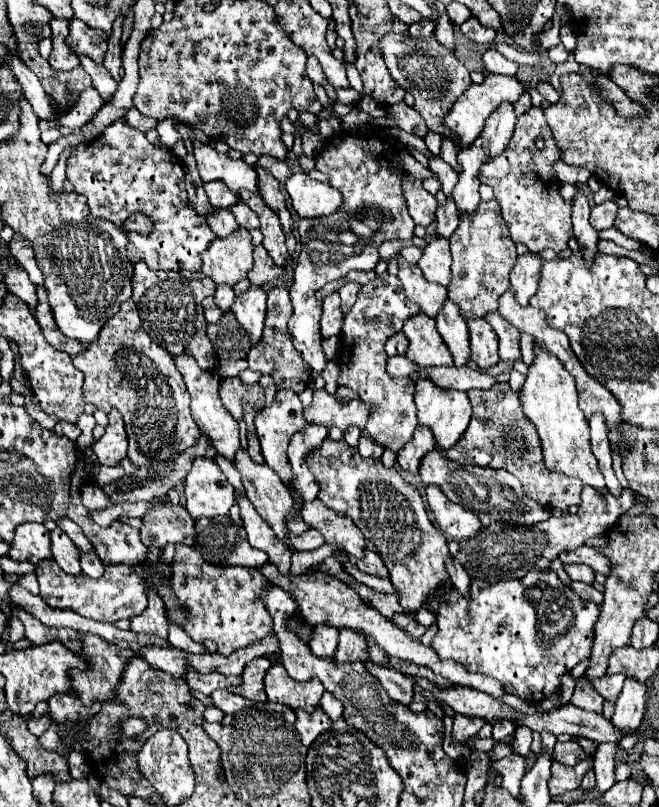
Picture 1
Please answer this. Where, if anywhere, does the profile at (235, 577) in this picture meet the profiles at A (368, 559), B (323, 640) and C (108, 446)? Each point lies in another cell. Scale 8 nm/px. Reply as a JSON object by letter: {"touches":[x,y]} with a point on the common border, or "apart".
{"A":"apart","B":"apart","C":"apart"}

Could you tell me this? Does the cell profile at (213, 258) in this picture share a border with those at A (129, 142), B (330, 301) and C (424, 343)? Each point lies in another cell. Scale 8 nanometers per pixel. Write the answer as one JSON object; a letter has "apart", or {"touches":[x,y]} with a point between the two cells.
{"A":{"touches":[202,252]},"B":"apart","C":"apart"}

